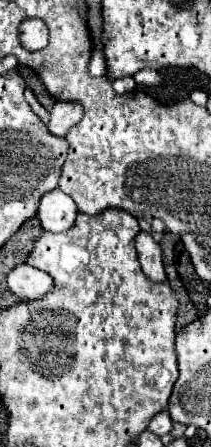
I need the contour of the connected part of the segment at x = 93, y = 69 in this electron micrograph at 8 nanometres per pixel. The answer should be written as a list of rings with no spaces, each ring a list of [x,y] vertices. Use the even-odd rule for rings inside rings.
[[[95,50],[88,66],[88,72],[91,76],[100,77],[107,74],[107,62],[103,50]]]

